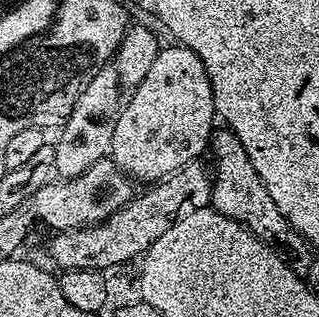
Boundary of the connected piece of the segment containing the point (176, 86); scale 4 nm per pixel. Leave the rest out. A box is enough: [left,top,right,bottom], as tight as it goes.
[115,44,215,179]

